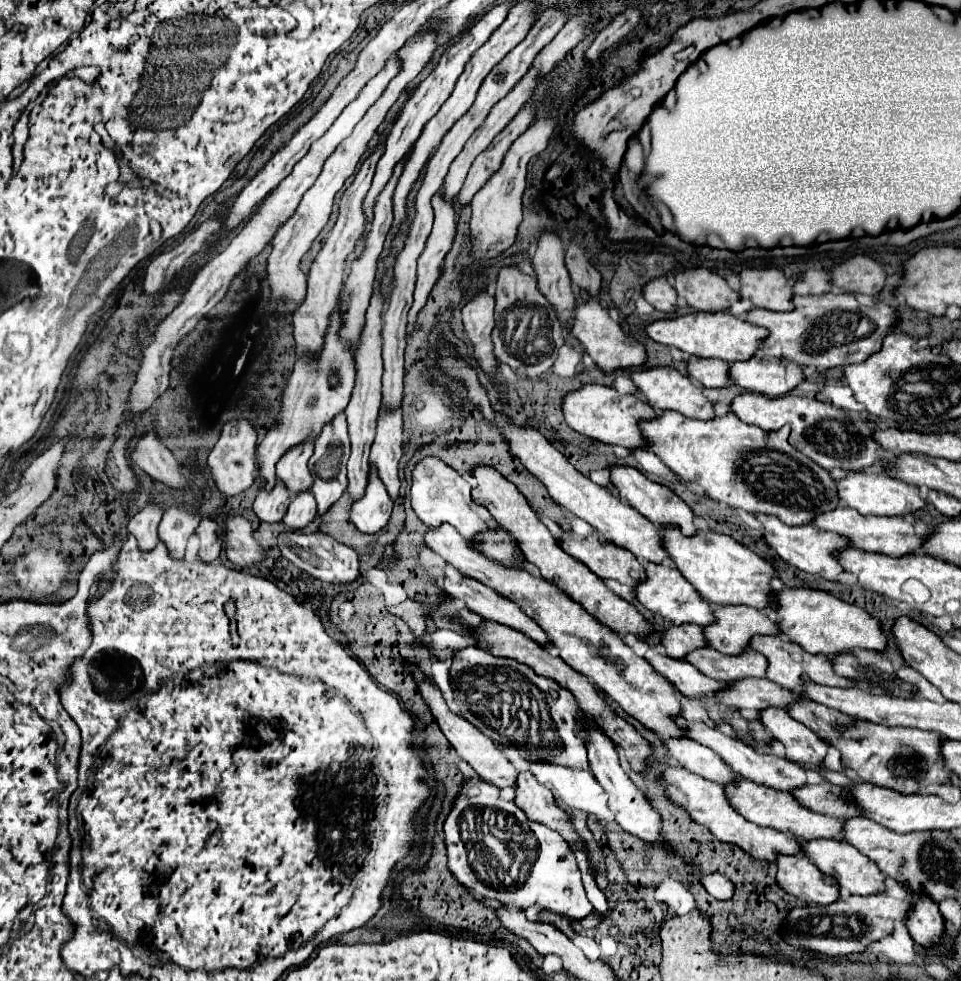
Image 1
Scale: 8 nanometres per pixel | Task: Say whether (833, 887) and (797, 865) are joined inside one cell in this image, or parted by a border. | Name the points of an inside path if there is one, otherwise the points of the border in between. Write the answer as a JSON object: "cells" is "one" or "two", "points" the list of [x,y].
{"cells":"one","points":[[829,890]]}

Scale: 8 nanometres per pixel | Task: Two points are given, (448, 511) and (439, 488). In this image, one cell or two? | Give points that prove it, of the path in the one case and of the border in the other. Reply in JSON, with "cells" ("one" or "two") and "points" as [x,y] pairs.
{"cells":"one","points":[[445,500]]}

